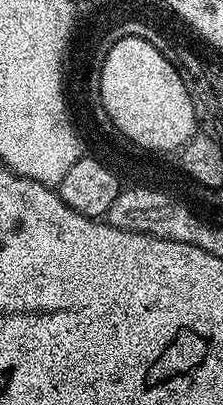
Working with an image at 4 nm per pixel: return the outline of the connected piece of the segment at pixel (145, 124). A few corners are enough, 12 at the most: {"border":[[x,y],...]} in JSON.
{"border":[[116,41],[99,89],[126,140],[186,139],[192,97],[155,45]]}

